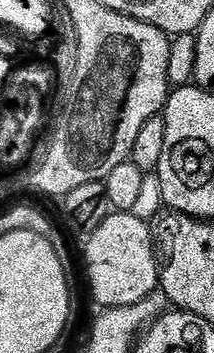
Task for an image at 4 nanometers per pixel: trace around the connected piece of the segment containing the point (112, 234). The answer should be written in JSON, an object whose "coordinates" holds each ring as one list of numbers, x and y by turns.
{"coordinates":[[113,211,111,216,106,218,106,222,102,222,102,226,98,226,98,230,94,230,92,236,87,237,84,248,84,260,88,263,88,284,92,287,92,296,101,305,101,309,107,310,110,308,125,308,126,306,134,306,138,302,149,299,159,289,160,286,160,266,161,261,158,259,158,245,154,239,153,229,150,227,149,221,140,220,137,216,130,212]]}

